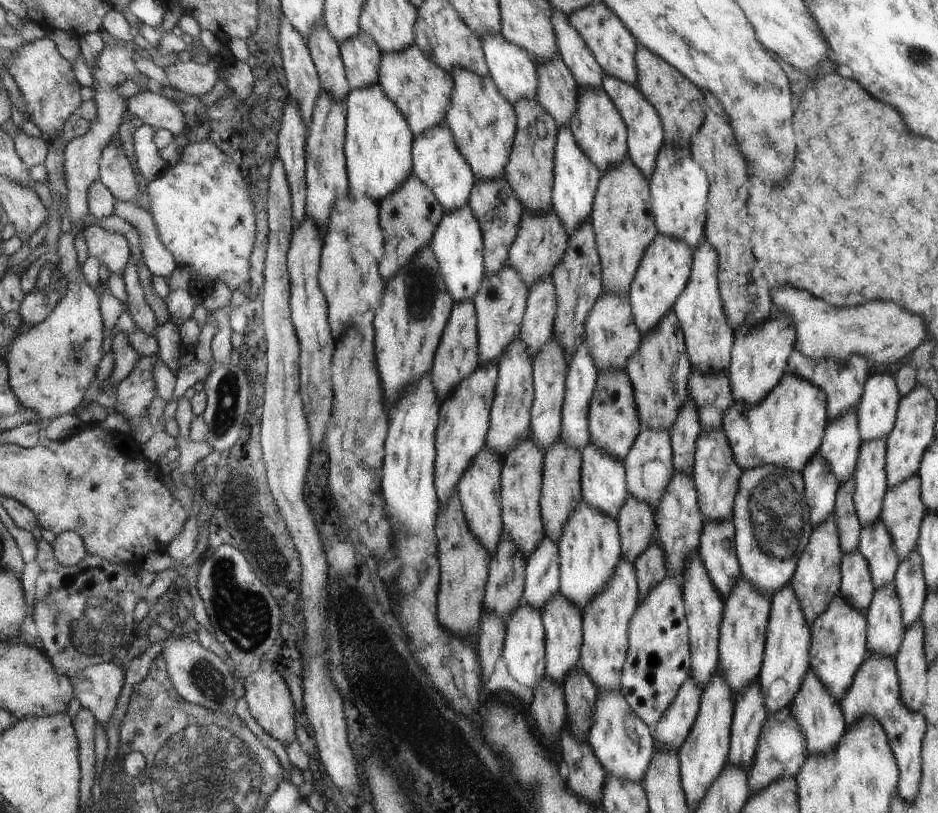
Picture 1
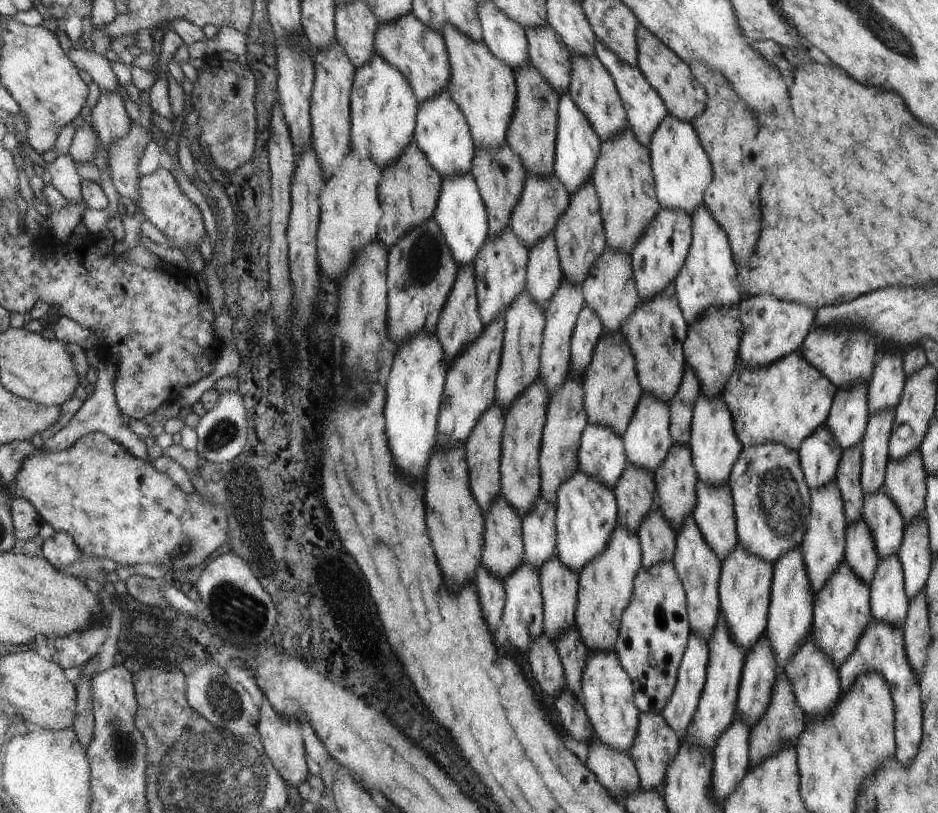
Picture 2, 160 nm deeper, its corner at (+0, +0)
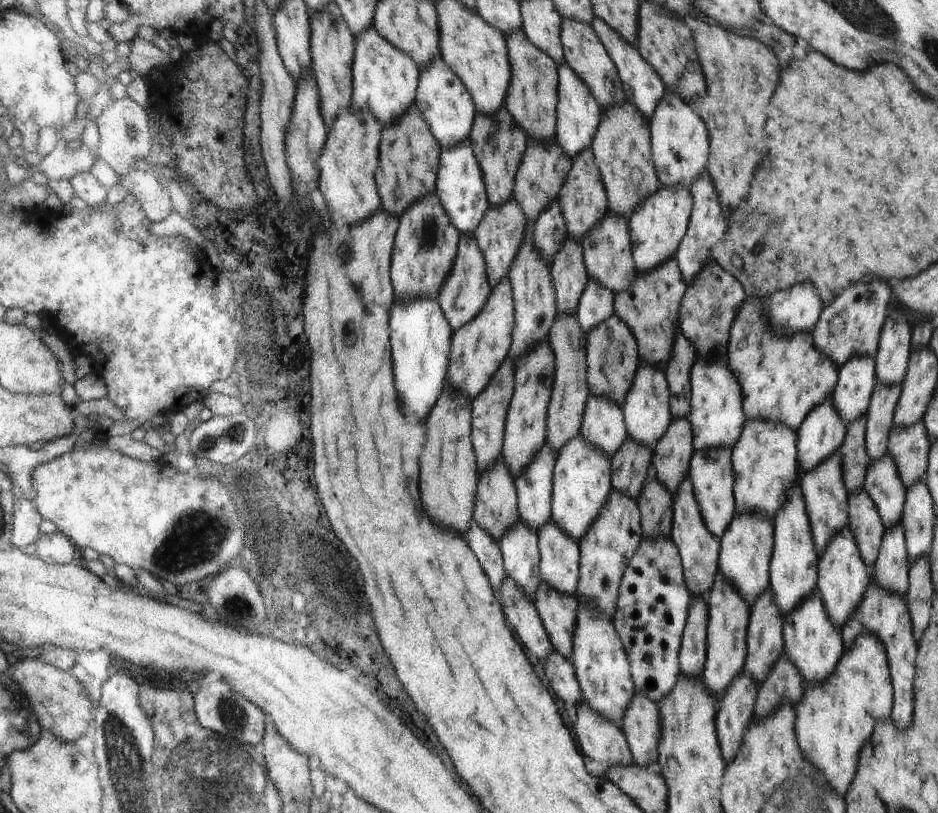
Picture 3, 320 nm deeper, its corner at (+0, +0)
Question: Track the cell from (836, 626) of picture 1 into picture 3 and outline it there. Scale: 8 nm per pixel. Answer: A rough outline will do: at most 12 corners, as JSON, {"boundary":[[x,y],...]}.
{"boundary":[[850,528],[819,554],[820,600],[843,629],[872,582]]}

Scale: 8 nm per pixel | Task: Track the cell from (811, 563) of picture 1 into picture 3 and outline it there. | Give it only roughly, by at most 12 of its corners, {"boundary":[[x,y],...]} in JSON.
{"boundary":[[836,450],[799,484],[818,554],[850,521]]}

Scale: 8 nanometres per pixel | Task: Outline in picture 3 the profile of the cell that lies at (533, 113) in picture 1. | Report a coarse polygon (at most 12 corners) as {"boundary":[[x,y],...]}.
{"boundary":[[508,34],[506,112],[527,140],[558,136],[556,63]]}

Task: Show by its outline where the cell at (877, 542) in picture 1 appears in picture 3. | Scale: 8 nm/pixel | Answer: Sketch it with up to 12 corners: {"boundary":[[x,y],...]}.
{"boundary":[[888,453],[869,462],[863,488],[886,531],[901,524],[906,488]]}

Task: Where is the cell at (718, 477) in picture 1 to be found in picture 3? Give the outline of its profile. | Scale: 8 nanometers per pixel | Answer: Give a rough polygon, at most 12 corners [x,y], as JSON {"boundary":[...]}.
{"boundary":[[726,353],[690,370],[695,452],[732,450],[747,416]]}

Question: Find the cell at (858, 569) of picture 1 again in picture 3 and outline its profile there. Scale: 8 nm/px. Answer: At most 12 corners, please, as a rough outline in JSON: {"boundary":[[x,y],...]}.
{"boundary":[[863,487],[850,495],[847,526],[866,566],[878,560],[886,530]]}

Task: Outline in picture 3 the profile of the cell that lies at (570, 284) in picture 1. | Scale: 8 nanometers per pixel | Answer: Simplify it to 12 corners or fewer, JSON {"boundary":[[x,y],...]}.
{"boundary":[[592,149],[574,156],[557,201],[578,242],[607,213]]}

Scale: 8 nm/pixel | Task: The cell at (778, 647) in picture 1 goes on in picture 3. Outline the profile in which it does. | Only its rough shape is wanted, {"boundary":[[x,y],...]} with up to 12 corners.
{"boundary":[[796,480],[774,521],[770,590],[784,619],[816,586],[811,522]]}

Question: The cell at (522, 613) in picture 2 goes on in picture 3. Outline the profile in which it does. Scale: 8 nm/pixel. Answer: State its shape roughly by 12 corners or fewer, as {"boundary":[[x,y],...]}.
{"boundary":[[519,520],[498,543],[506,575],[533,602],[542,581],[536,530]]}

